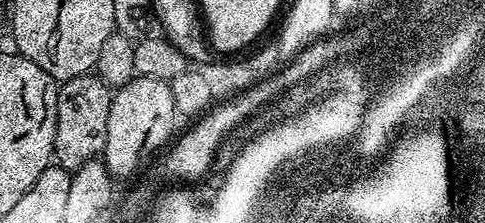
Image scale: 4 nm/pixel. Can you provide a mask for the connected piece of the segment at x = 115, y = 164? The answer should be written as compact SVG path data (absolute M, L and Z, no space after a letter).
M136 76L128 84L117 87L110 100L104 151L104 161L111 175L118 180L133 179L175 137L174 118L174 97L167 79Z

